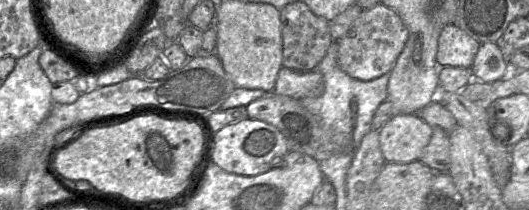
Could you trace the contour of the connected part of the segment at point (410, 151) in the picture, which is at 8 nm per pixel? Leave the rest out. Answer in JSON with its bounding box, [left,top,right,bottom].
[378,114,433,162]

